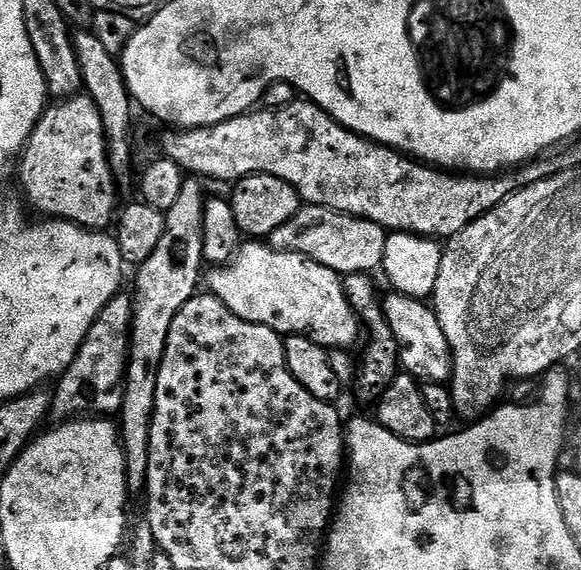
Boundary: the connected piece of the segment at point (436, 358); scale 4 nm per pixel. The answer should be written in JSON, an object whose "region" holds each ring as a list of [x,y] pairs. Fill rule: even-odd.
{"region":[[[394,291],[388,292],[388,297],[385,296],[381,301],[382,310],[382,320],[391,328],[391,336],[394,337],[396,346],[398,346],[397,352],[399,355],[399,364],[401,366],[402,372],[411,374],[412,377],[418,379],[423,383],[447,383],[451,379],[451,348],[449,347],[449,341],[445,339],[445,333],[441,331],[441,325],[437,319],[434,308],[430,304],[424,303],[422,300],[416,299],[414,297],[407,297],[403,293],[396,293]]]}

